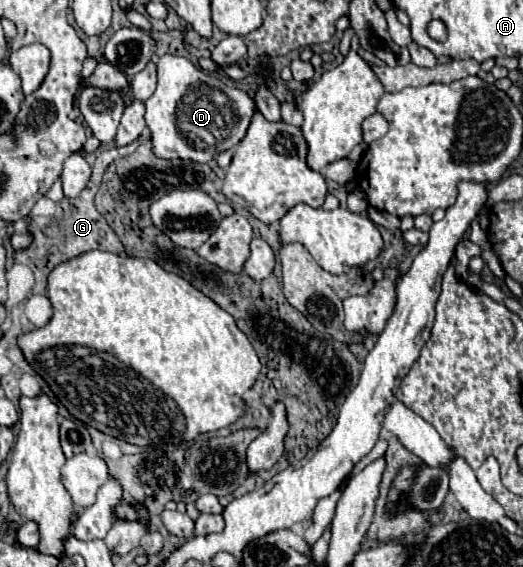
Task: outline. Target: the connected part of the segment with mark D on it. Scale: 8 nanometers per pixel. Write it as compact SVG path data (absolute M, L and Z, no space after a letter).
M161 56L157 62L157 76L157 90L145 102L145 122L151 130L155 156L205 164L215 158L215 152L221 154L239 144L255 110L253 98L205 74L185 56Z

